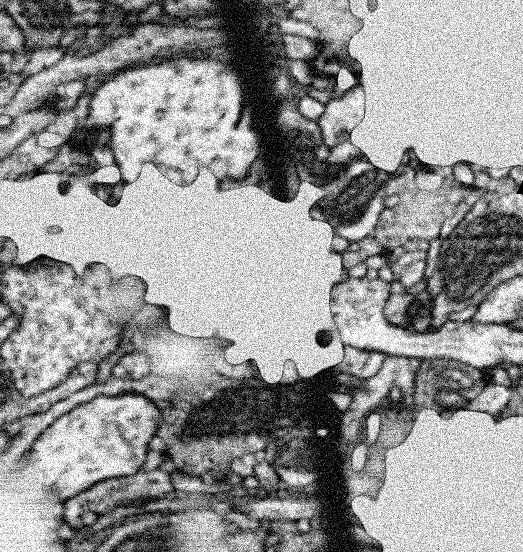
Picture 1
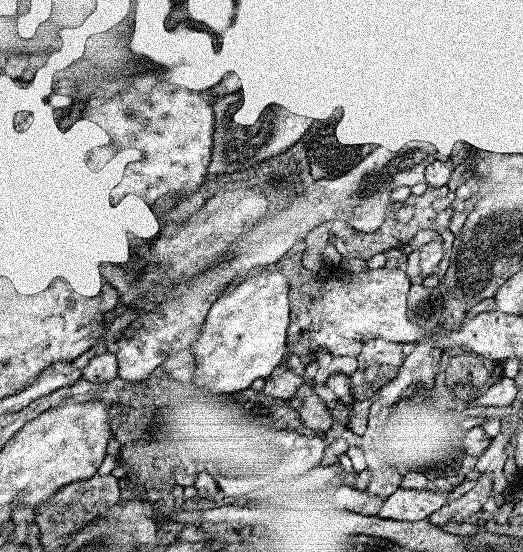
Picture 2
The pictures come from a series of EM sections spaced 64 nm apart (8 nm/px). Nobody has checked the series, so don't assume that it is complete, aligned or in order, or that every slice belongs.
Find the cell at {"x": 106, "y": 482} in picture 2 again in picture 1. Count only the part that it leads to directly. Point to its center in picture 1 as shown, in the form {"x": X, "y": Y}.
{"x": 139, "y": 489}

